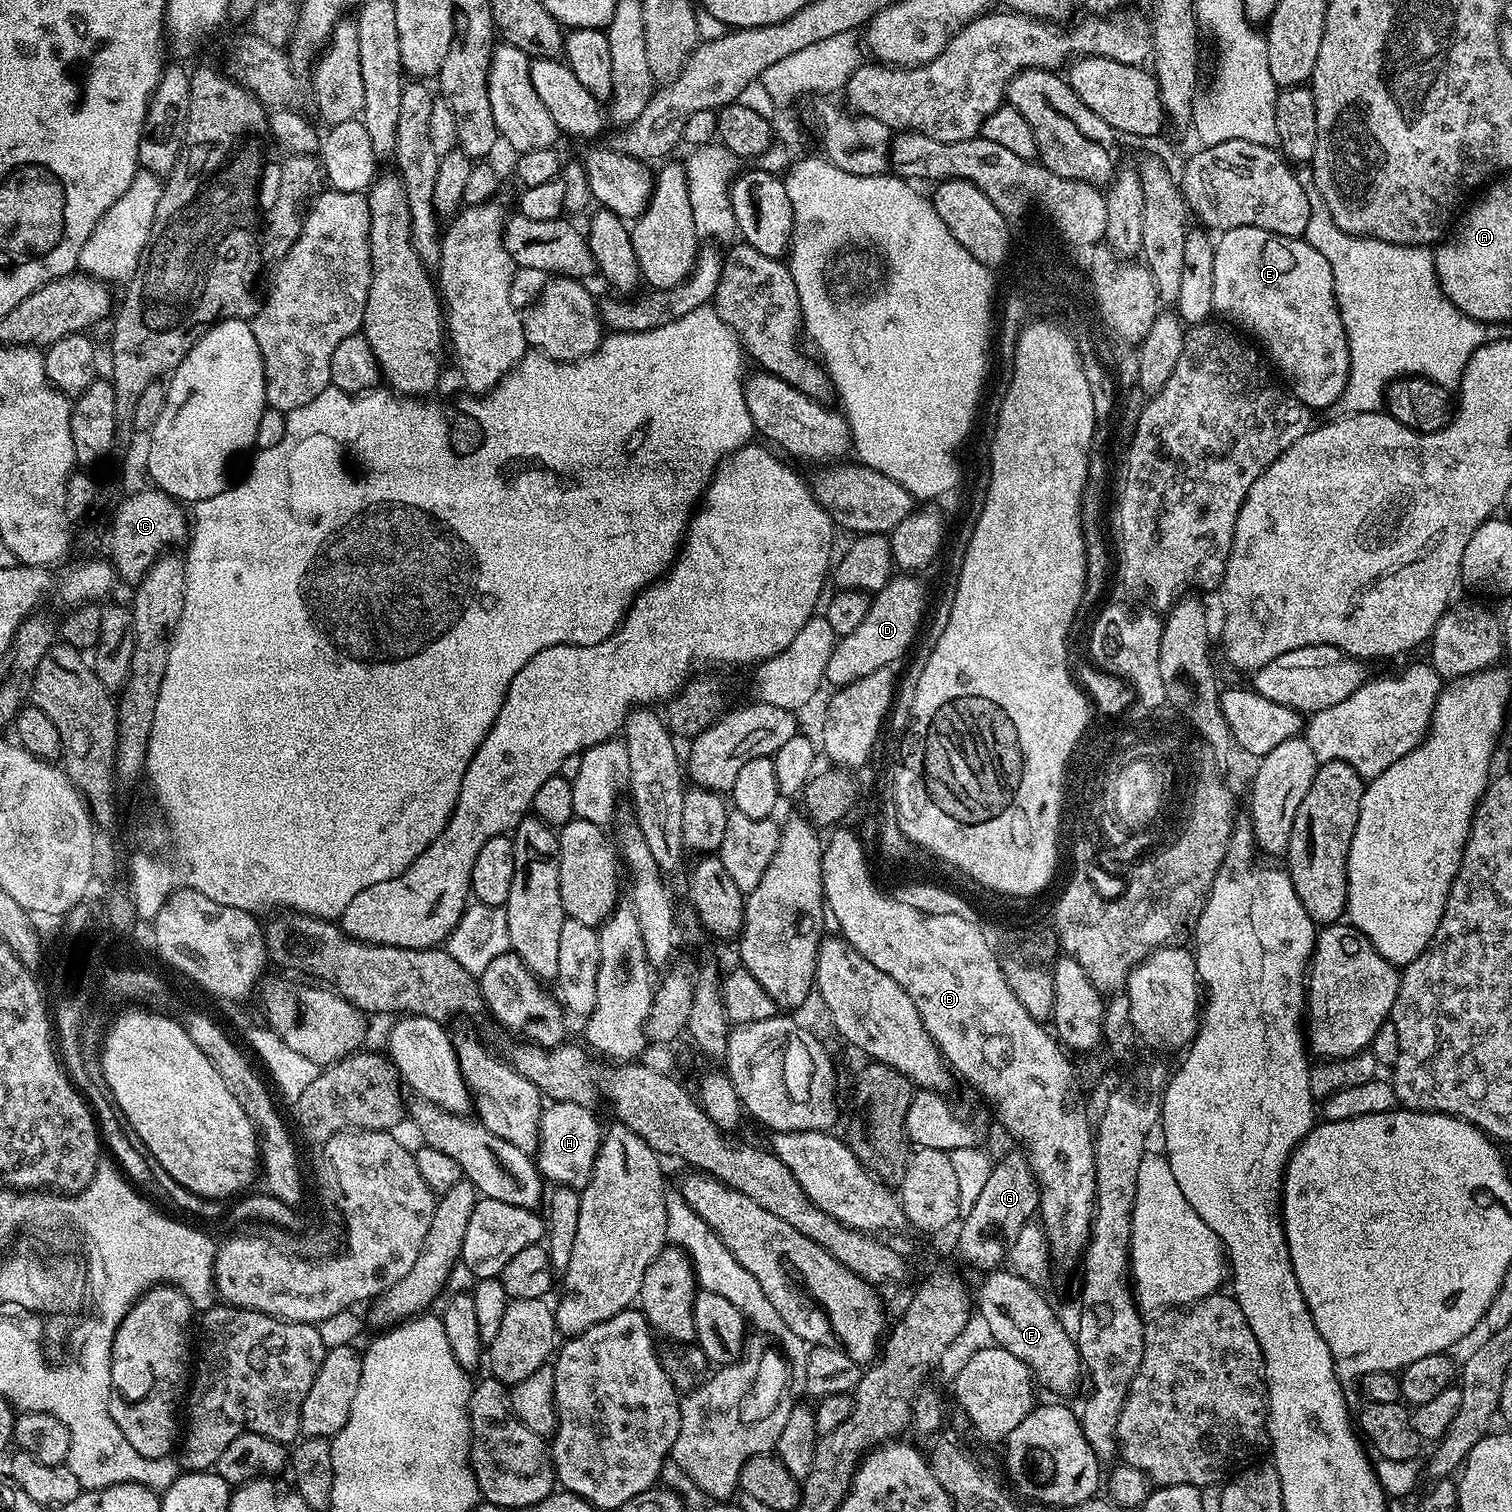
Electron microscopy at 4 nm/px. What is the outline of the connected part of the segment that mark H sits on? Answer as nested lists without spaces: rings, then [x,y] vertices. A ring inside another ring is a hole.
[[[569,1100],[549,1103],[540,1113],[540,1144],[534,1159],[545,1181],[559,1186],[583,1190],[596,1169],[596,1155],[602,1139],[602,1124],[596,1121],[593,1109],[587,1104],[575,1104]]]

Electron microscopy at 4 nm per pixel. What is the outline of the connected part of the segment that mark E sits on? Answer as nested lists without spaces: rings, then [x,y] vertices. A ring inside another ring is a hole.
[[[1258,226],[1225,228],[1219,236],[1214,250],[1215,311],[1241,324],[1253,336],[1253,341],[1260,340],[1259,347],[1272,355],[1273,362],[1285,376],[1283,379],[1290,385],[1292,395],[1297,396],[1308,408],[1319,410],[1335,405],[1346,390],[1350,350],[1336,305],[1330,262],[1326,262],[1326,258],[1322,258],[1322,254],[1318,254],[1318,250],[1314,250],[1314,246],[1310,246],[1303,238],[1274,234]]]

